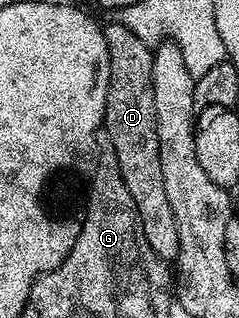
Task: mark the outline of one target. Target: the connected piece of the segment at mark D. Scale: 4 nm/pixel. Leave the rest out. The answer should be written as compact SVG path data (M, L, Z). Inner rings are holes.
M125 21L105 23L102 31L104 40L108 44L108 64L110 65L104 133L112 140L116 160L120 160L120 176L124 176L124 184L128 184L128 193L136 204L136 212L144 228L144 240L148 240L148 245L152 248L152 252L156 252L156 256L160 256L163 262L170 264L177 259L180 236L178 225L172 216L172 204L168 204L168 192L164 192L164 172L160 172L160 140L156 136L156 96L152 96L154 52L147 42L140 40L140 36L132 32L132 28L126 26Z

